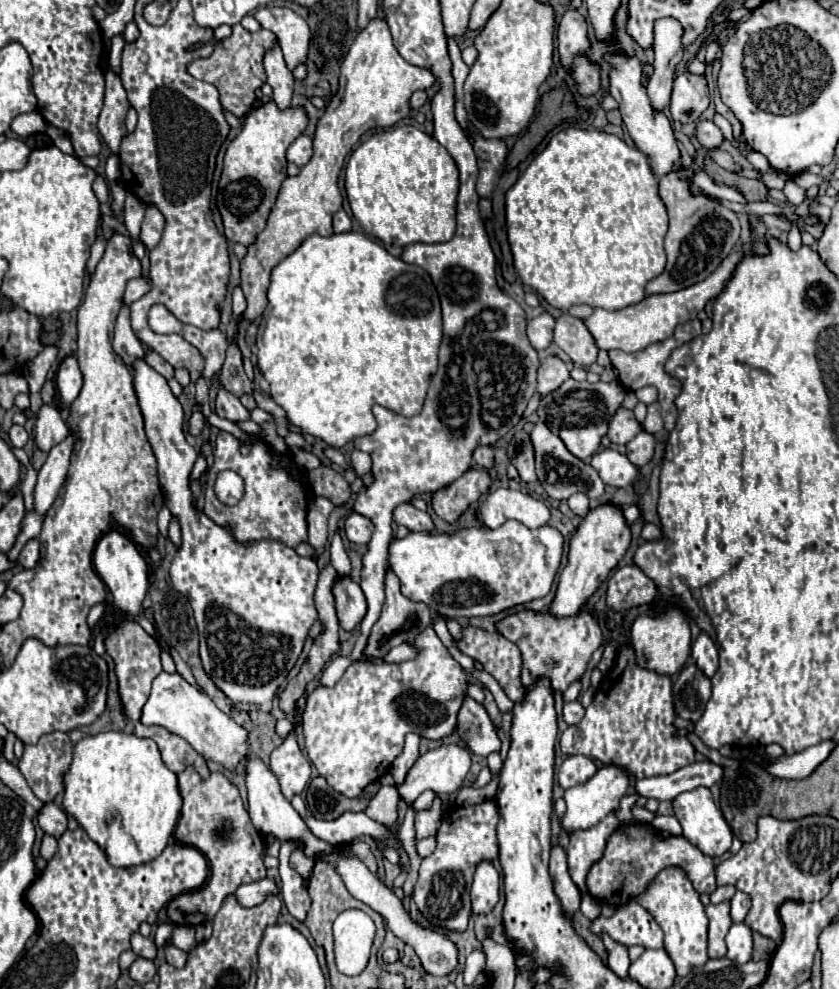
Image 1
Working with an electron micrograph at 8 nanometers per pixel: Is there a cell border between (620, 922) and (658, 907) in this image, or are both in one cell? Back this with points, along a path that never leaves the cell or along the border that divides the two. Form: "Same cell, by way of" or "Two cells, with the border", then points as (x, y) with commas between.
Two cells, with the border (633, 901), (646, 908), (660, 925), (660, 928), (662, 928), (663, 947)

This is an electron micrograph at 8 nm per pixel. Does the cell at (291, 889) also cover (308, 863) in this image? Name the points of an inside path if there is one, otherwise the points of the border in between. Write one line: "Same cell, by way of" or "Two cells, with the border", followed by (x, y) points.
Two cells, with the border (299, 849), (294, 850), (290, 854), (289, 865), (296, 872), (298, 872), (298, 874), (300, 874), (300, 876), (302, 876), (304, 880)

